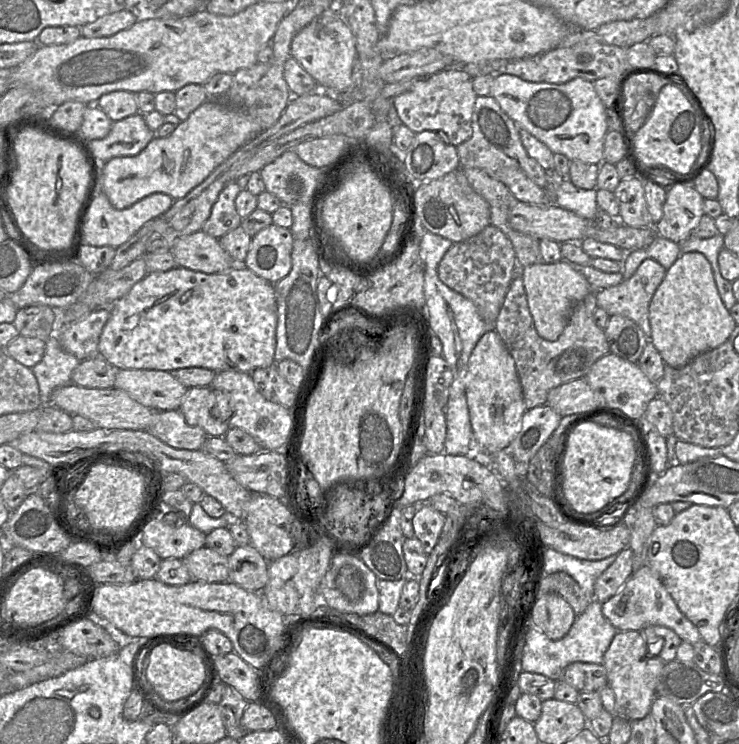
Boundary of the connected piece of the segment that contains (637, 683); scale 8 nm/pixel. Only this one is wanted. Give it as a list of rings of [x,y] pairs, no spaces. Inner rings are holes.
[[[618,631],[604,654],[608,685],[615,695],[615,714],[629,722],[643,719],[650,714],[655,699],[655,689],[665,662],[651,655],[641,631]]]

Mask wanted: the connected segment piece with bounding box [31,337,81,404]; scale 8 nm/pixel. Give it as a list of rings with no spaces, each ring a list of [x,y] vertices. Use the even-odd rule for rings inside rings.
[[[57,337],[46,341],[44,357],[31,368],[39,385],[42,404],[49,404],[53,392],[71,382],[72,372],[80,362],[62,348]]]

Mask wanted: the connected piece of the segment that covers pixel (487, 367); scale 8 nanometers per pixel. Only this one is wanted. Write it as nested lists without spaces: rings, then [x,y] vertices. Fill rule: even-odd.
[[[495,330],[478,340],[469,357],[466,399],[472,433],[480,447],[495,453],[509,446],[521,429],[526,405],[515,361]]]

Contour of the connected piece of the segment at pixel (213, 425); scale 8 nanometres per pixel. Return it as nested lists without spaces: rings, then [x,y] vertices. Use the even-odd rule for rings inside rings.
[[[194,387],[188,389],[180,407],[187,423],[201,427],[207,436],[224,437],[230,426],[211,414],[214,404],[214,389],[212,387]]]

